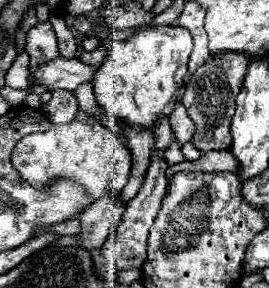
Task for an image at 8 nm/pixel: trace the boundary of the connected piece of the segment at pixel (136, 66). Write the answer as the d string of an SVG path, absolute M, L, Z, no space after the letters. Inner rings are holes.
M146 27L140 33L134 33L130 39L120 45L112 45L104 65L94 75L94 95L102 113L96 119L110 119L118 125L154 129L160 117L170 117L174 105L178 101L178 89L184 85L184 77L188 71L188 57L192 51L192 37L184 27Z

